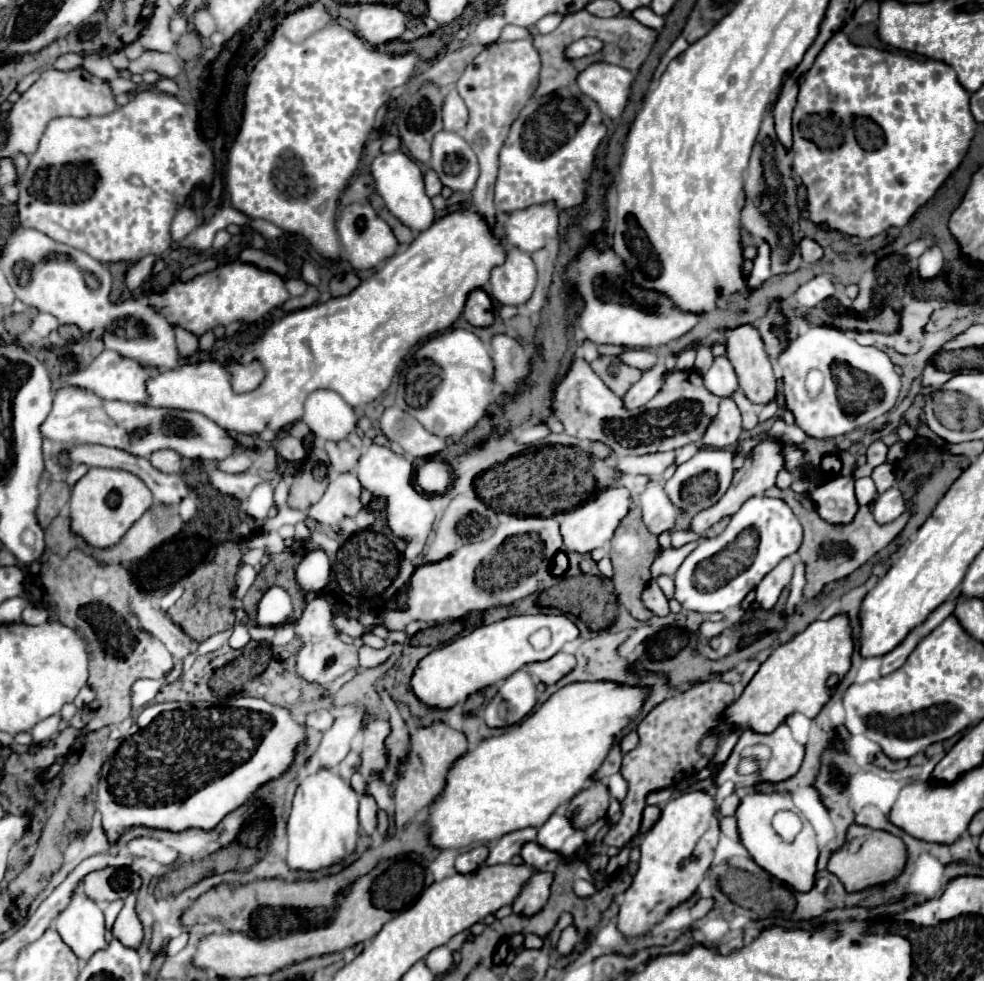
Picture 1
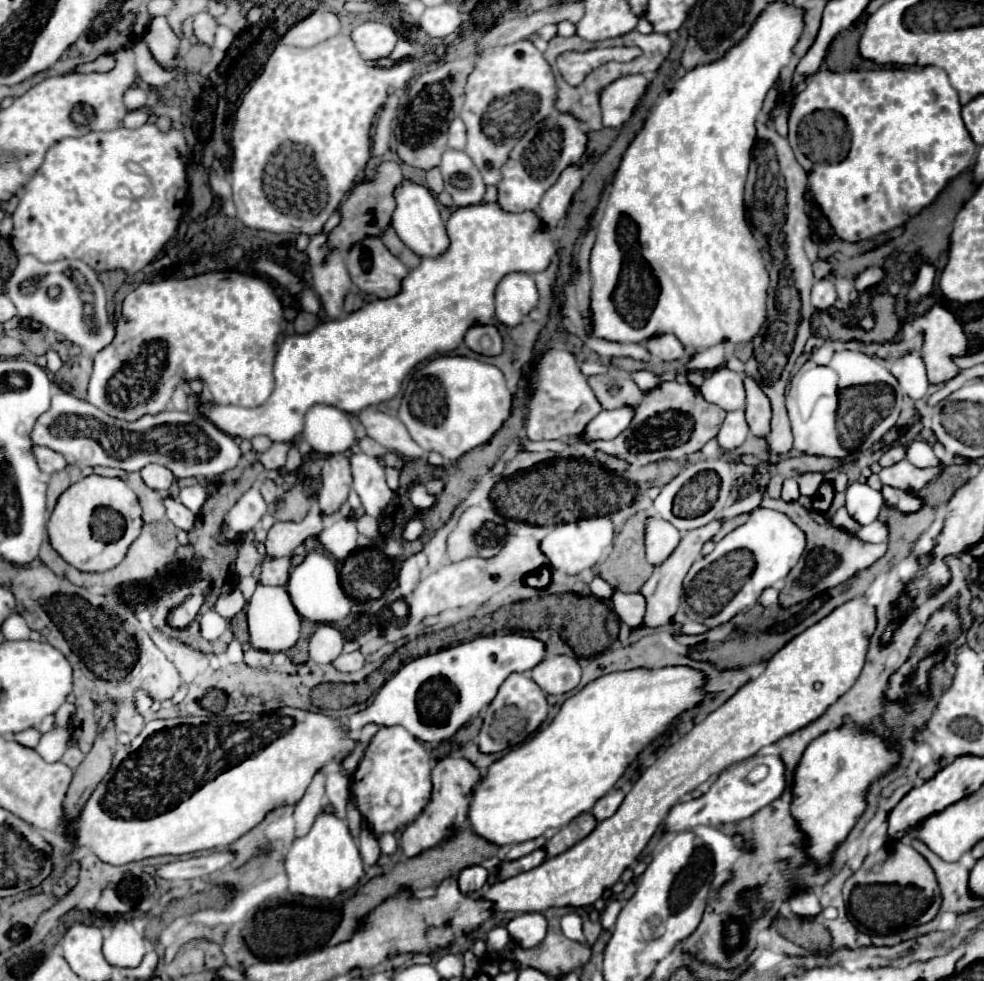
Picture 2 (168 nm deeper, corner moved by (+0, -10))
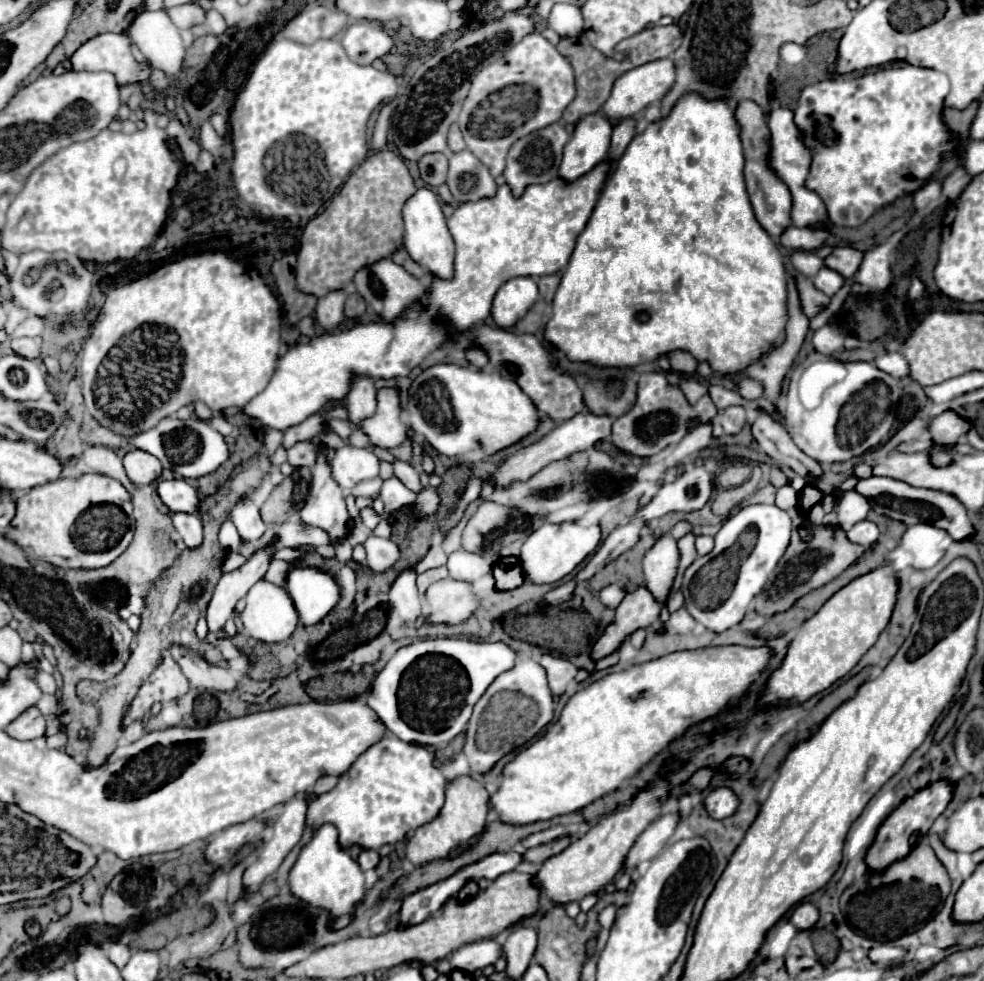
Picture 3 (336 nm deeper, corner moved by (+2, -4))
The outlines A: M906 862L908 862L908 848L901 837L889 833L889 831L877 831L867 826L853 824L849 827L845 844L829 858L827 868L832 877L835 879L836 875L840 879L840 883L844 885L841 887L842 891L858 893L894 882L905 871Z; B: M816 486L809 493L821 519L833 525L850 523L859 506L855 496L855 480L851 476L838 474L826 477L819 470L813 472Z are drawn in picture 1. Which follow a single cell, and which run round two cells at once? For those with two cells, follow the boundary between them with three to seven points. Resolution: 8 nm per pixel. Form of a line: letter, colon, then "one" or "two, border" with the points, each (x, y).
A: one
B: one

